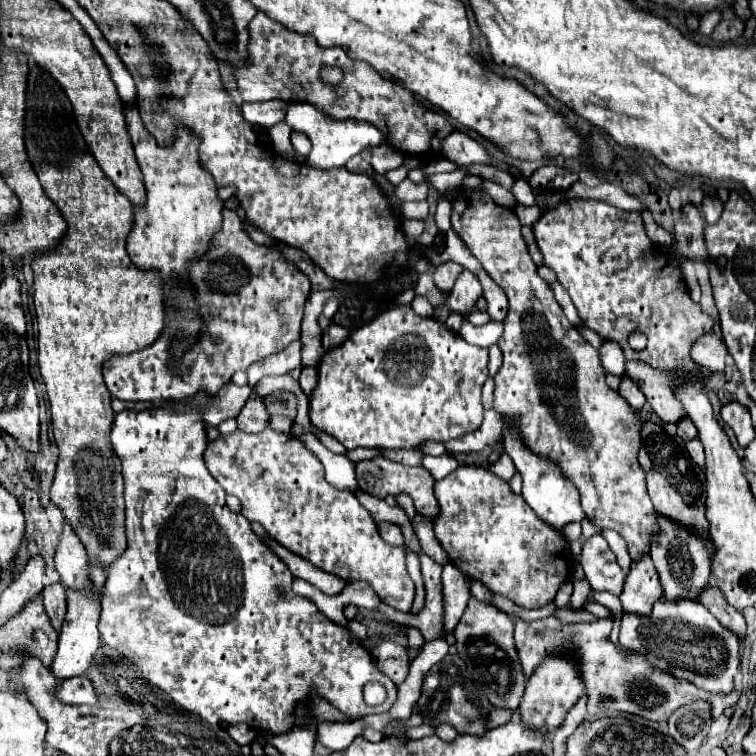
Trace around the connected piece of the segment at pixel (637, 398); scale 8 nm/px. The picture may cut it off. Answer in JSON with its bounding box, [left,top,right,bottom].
[618,377,646,409]

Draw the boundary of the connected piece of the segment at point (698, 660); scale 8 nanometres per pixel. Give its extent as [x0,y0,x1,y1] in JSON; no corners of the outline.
[620,601,740,693]

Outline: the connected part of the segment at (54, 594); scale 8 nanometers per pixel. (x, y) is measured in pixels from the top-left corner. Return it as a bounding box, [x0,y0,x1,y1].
[42,583,66,631]

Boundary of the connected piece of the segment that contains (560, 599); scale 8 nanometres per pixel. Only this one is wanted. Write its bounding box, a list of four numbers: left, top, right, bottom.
[554,581,572,607]

